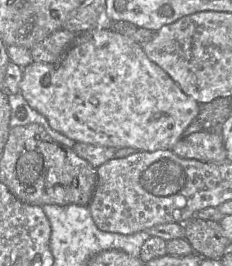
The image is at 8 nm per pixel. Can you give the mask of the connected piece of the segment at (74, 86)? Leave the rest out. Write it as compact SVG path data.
M96 27L90 31L79 33L74 43L67 49L60 61L56 64L32 62L23 68L23 77L20 82L20 94L27 103L42 114L49 125L75 142L113 147L116 149L131 147L138 151L154 152L158 150L171 150L183 137L184 131L196 119L199 113L199 103L186 95L176 82L157 64L152 62L144 53L140 44L131 38L112 32L103 27Z

